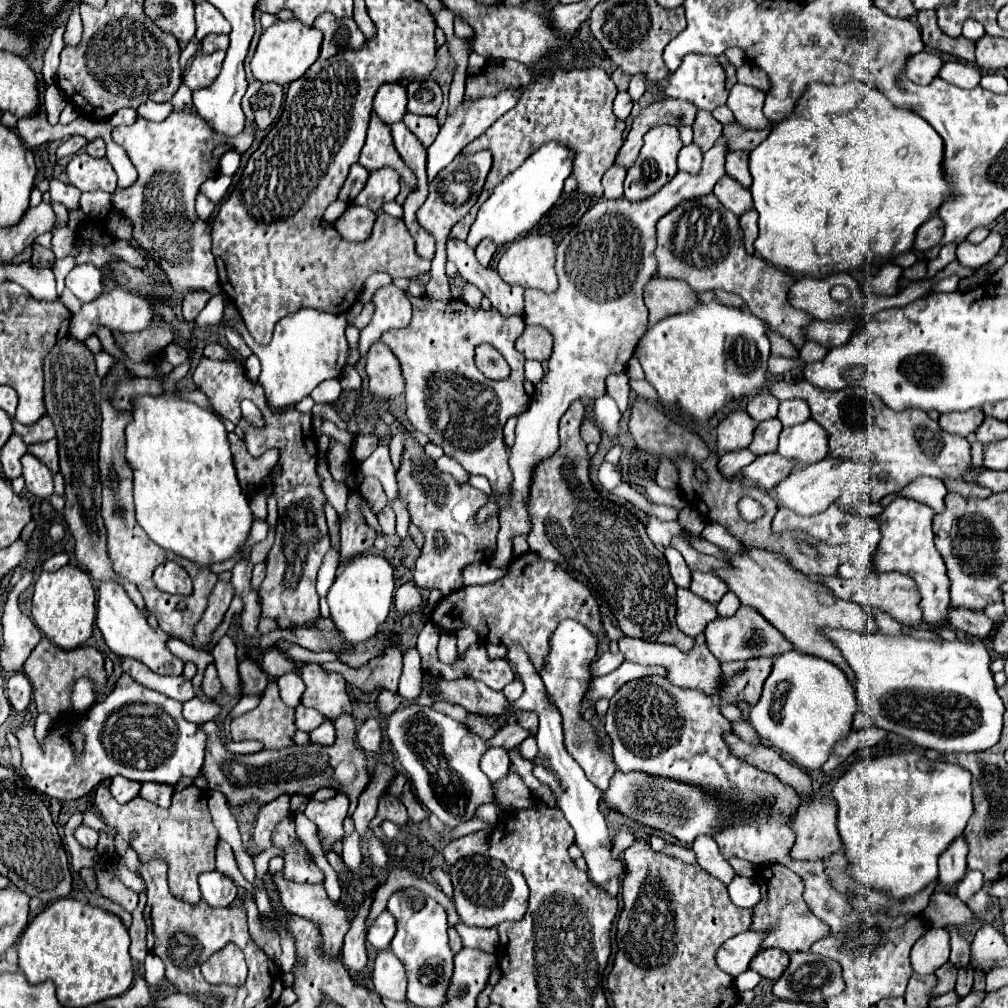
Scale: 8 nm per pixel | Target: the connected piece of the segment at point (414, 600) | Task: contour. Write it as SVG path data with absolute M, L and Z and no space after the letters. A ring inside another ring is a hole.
M404 584L396 590L396 596L394 596L394 606L400 614L408 614L412 608L416 606L422 606L422 596L420 596L420 590L414 586L414 584Z

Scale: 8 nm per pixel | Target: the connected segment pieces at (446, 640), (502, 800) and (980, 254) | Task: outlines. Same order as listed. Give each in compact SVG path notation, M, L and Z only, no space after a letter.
M442 632L442 634L440 634L438 658L440 658L444 664L450 664L450 662L456 662L456 660L458 660L456 634L454 634L454 632Z
M510 772L506 778L498 780L494 786L492 786L492 792L494 792L494 798L496 798L496 804L502 808L534 808L534 798L530 794L530 788L524 784L524 780L516 774L516 772Z
M994 230L978 246L964 240L962 244L958 244L958 262L966 268L980 268L980 266L988 264L998 254L1000 246L1002 246L1002 236Z

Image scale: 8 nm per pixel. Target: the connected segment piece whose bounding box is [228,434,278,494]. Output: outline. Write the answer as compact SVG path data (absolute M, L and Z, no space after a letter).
M228 434L228 440L230 440L230 450L232 450L232 456L234 456L234 466L236 466L242 490L246 494L258 492L260 480L264 476L268 476L270 470L276 466L278 452L276 450L268 450L260 458L252 458L248 454L244 442L236 434Z

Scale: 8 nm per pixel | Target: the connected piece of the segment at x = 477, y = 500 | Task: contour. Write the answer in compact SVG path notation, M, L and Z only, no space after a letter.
M404 440L402 450L402 466L396 474L398 492L402 502L408 508L410 520L424 532L426 544L422 548L422 556L416 562L414 582L420 588L438 588L444 596L462 588L462 570L474 562L486 562L494 554L498 520L488 518L486 522L476 522L476 512L486 506L488 498L484 492L468 486L458 486L452 474L434 472L436 462L424 454L424 448L414 440Z

